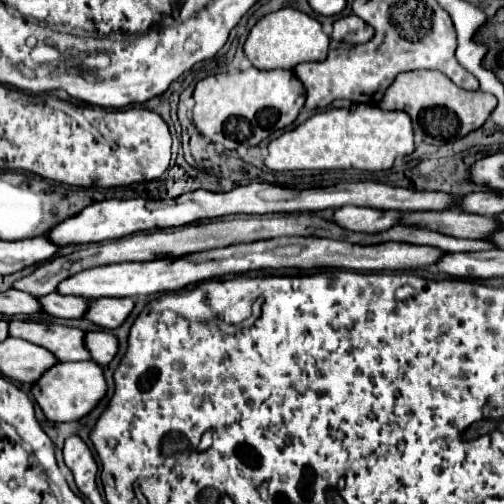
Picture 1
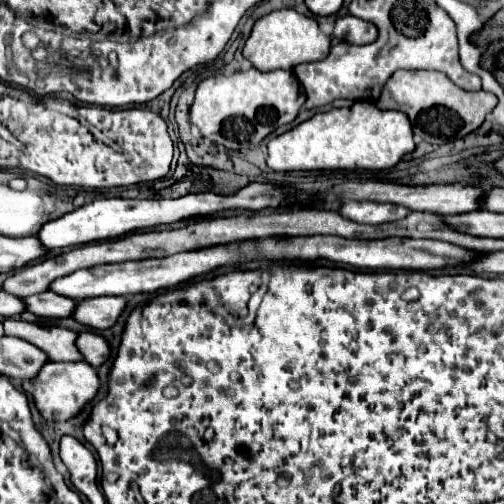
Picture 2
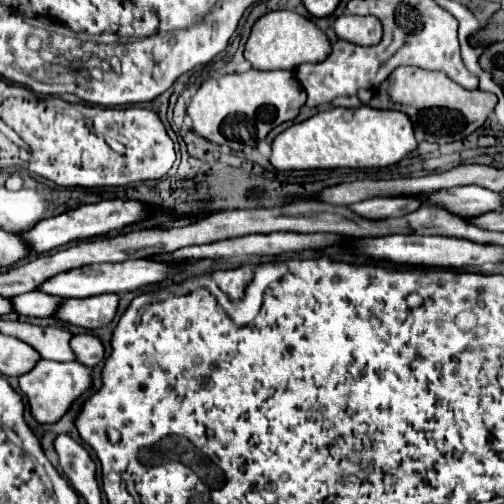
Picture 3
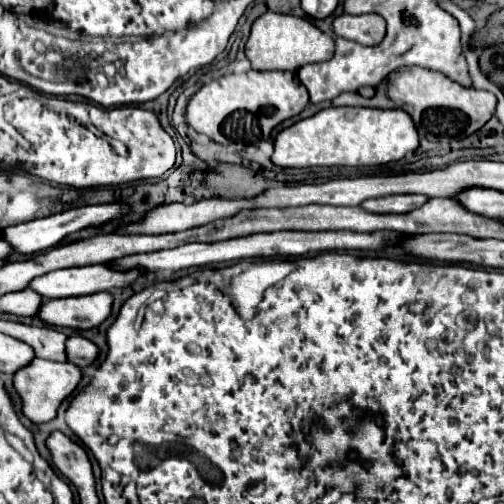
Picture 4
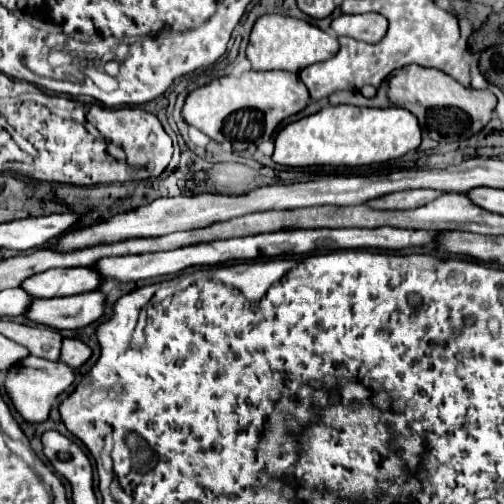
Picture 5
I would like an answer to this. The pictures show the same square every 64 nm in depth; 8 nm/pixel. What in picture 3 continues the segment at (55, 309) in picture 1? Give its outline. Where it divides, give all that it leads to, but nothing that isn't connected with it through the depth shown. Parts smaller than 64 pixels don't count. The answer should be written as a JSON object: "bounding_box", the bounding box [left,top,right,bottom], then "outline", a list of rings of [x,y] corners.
{"bounding_box":[12,292,62,316],"outline":[[[28,292],[24,296],[12,298],[12,304],[18,314],[24,316],[54,316],[60,310],[62,298],[46,294],[46,292]]]}

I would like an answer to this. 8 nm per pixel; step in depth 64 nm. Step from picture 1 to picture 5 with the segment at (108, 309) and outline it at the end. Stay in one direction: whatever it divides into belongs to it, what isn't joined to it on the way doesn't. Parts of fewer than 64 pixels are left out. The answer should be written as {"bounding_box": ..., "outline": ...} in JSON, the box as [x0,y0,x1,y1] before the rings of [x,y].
{"bounding_box":[24,290,106,330],"outline":[[[100,290],[68,298],[50,298],[50,300],[36,298],[32,302],[32,308],[28,308],[24,316],[30,318],[32,322],[52,326],[56,330],[66,330],[66,328],[76,330],[102,318],[104,302],[106,294]]]}

